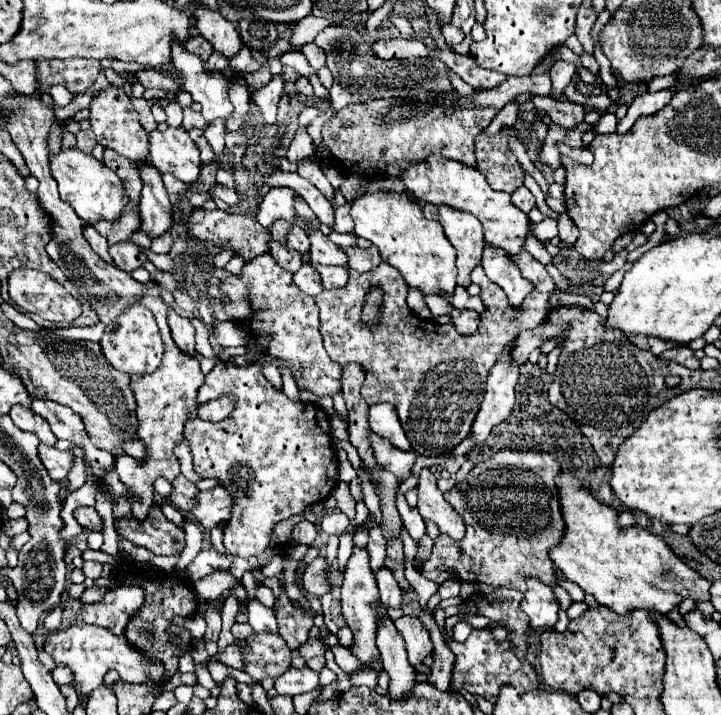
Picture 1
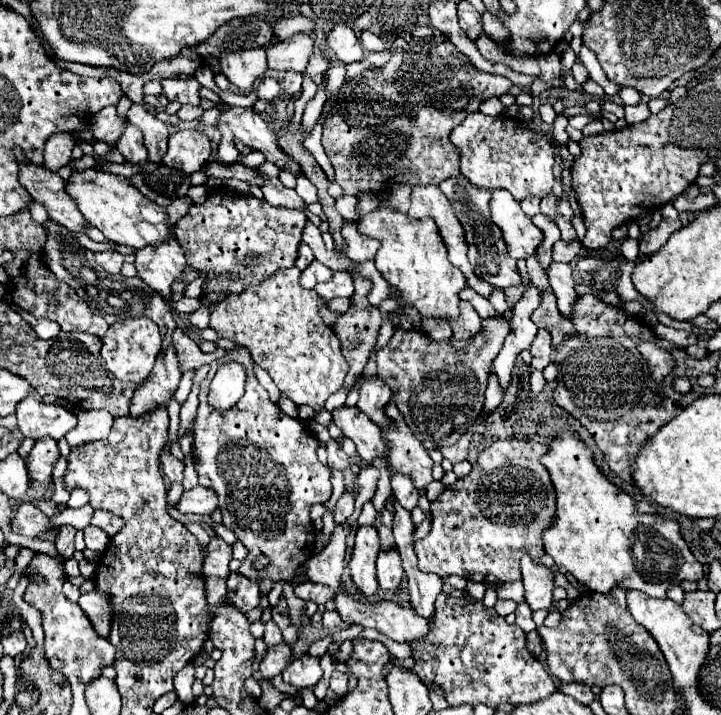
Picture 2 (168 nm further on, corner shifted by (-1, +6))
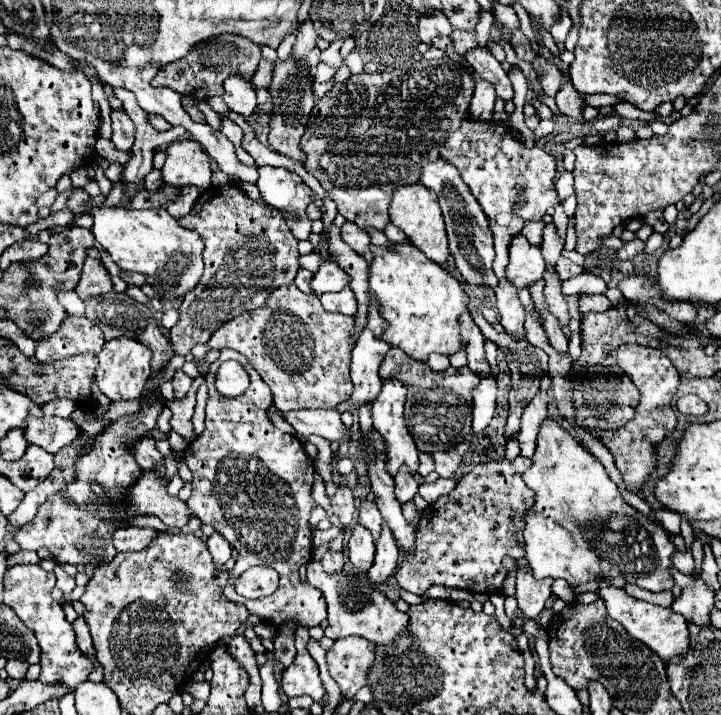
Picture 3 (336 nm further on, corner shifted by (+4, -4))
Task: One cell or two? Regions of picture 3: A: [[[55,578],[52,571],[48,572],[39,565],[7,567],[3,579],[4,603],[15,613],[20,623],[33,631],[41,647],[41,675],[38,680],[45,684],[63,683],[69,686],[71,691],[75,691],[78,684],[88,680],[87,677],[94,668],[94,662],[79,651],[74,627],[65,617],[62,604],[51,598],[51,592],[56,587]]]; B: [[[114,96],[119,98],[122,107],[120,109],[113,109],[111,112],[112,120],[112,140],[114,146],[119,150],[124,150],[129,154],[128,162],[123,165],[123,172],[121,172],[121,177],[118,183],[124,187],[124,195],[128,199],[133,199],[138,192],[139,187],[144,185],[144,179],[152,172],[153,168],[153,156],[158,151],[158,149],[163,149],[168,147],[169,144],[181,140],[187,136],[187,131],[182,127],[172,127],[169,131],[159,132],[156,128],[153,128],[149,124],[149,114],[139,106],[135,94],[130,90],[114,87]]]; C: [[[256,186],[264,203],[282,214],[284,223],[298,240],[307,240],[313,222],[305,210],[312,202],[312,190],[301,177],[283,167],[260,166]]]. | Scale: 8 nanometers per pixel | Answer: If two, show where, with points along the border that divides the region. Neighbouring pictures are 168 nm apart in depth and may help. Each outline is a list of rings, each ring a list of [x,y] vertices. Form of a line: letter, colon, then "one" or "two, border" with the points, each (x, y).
A: one
B: two, border (122, 107), (122, 110), (133, 122), (135, 128), (133, 142), (128, 150), (129, 153)
C: one

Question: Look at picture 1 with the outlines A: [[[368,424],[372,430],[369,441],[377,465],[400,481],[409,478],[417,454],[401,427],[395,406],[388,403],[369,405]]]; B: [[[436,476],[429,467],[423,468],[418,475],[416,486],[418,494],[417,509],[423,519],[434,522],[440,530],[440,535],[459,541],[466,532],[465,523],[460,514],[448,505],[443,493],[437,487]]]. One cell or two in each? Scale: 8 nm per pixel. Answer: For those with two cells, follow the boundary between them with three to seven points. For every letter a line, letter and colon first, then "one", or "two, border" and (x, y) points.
A: two, border (372, 431), (386, 438), (400, 449), (412, 449)
B: one

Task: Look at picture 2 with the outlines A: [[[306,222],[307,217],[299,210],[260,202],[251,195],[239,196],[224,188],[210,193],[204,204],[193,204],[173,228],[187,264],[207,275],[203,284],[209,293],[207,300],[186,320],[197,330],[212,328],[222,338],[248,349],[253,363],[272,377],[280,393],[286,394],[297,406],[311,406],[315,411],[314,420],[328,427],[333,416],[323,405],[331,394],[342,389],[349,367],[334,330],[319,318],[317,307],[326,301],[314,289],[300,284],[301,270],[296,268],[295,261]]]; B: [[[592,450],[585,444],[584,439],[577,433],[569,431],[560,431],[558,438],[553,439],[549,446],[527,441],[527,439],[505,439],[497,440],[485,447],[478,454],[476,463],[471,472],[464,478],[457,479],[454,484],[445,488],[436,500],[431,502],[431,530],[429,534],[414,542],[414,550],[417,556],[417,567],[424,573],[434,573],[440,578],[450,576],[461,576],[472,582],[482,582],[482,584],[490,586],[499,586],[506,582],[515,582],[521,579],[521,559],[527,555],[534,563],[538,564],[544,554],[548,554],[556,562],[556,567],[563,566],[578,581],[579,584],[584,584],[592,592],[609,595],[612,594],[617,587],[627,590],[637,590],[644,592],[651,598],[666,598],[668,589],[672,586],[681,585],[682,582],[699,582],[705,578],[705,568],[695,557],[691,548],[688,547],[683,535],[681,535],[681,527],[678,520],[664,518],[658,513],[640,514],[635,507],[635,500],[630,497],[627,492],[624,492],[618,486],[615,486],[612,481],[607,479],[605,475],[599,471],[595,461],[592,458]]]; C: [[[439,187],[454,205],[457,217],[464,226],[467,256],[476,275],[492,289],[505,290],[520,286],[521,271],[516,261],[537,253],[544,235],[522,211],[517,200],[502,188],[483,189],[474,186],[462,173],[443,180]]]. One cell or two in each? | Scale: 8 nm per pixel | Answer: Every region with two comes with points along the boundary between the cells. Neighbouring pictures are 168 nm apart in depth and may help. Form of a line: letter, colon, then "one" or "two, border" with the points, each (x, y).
A: two, border (294, 265), (277, 269), (254, 284), (229, 290), (212, 300), (207, 305), (209, 326)
B: two, border (548, 446), (541, 460), (555, 492), (555, 515), (552, 525), (541, 536), (545, 552)
C: two, border (488, 189), (490, 219), (500, 230), (507, 253), (516, 260)

